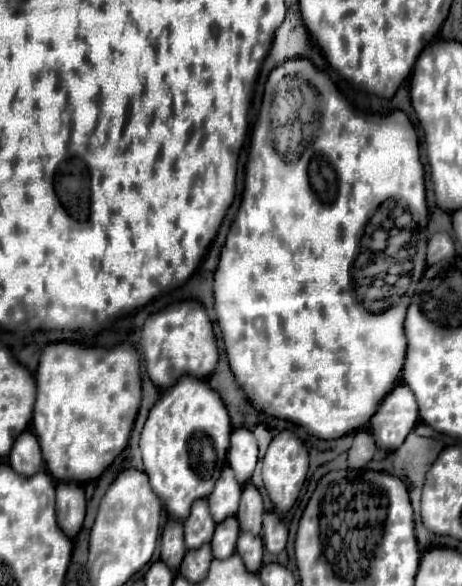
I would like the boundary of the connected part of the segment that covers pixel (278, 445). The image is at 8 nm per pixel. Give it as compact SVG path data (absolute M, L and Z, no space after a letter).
M291 431L279 433L271 441L271 445L263 457L263 483L265 483L269 499L277 513L287 513L295 505L299 491L307 479L307 471L309 471L309 455L307 455L307 449L301 443L301 439Z

